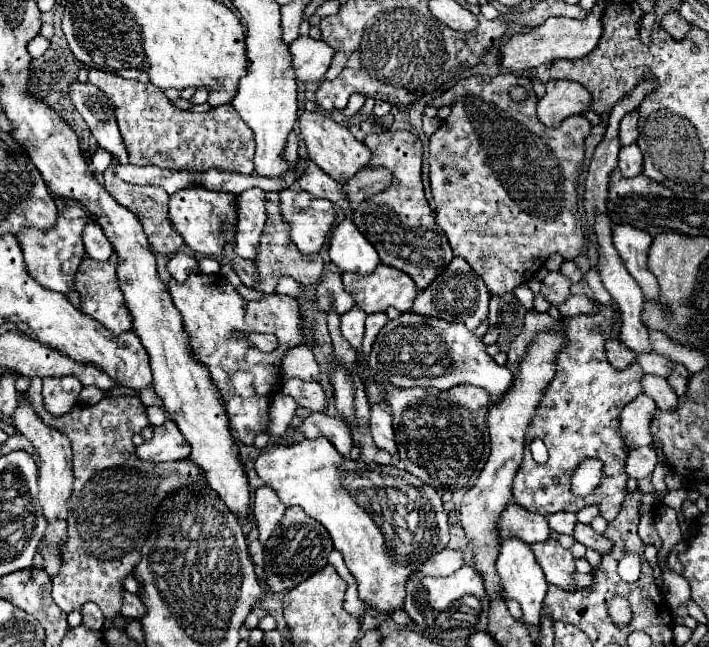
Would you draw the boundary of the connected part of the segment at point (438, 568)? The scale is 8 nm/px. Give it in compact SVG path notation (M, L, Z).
M442 549L440 553L432 555L428 561L420 565L416 573L410 575L410 579L422 579L422 577L442 577L442 575L452 575L464 565L464 557L460 551L450 551Z

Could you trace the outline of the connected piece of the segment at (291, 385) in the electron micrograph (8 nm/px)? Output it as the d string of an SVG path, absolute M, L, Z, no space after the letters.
M290 377L284 381L282 391L290 397L294 397L294 401L310 411L322 411L326 407L326 397L322 387L316 381L302 381L298 377Z

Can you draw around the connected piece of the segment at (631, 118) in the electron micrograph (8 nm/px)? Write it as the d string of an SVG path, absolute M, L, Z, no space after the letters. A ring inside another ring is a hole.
M628 113L620 121L620 143L622 143L622 147L636 143L636 139L638 139L638 125L636 123L638 123L636 113Z

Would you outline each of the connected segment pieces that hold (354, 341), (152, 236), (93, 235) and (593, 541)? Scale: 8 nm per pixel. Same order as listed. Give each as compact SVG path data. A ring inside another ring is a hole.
M352 307L348 313L340 315L340 331L344 339L352 345L352 349L360 349L364 337L364 317L366 313L358 307Z
M108 167L104 171L104 187L106 191L122 205L122 207L128 207L130 211L134 211L134 215L140 219L140 223L144 221L144 231L146 231L146 237L150 241L150 247L154 253L158 255L172 255L176 253L182 245L184 245L184 239L180 235L176 235L176 229L168 217L168 201L170 201L170 195L160 189L160 187L140 187L140 185L130 185L126 181L120 181L112 175L112 167Z
M92 219L88 221L86 229L84 229L84 247L86 247L86 255L96 259L96 261L106 261L114 249L112 249L112 243L106 239L104 231L100 225L96 225Z
M576 523L574 539L580 541L582 545L586 545L586 547L592 547L592 549L600 551L600 553L608 553L610 547L612 547L612 543L604 535L596 533L590 525L584 525L584 523Z

